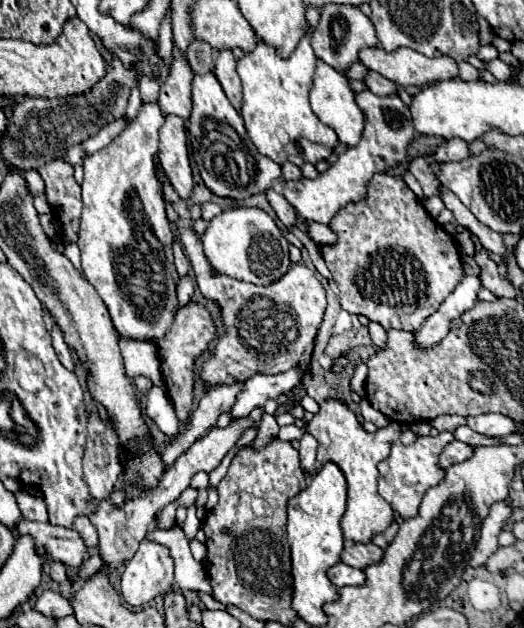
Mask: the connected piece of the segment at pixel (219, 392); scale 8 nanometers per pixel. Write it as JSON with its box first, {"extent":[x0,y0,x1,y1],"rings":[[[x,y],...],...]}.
{"extent":[162,380,244,468],"rings":[[[236,380],[232,384],[216,384],[206,392],[198,408],[192,412],[186,430],[180,432],[180,436],[174,438],[162,452],[162,460],[166,468],[168,464],[172,464],[172,460],[176,460],[176,456],[180,456],[180,452],[186,452],[200,436],[204,436],[204,432],[208,432],[208,428],[216,424],[222,412],[228,412],[234,406],[236,396],[242,392],[242,388],[244,388],[244,382]]]}

